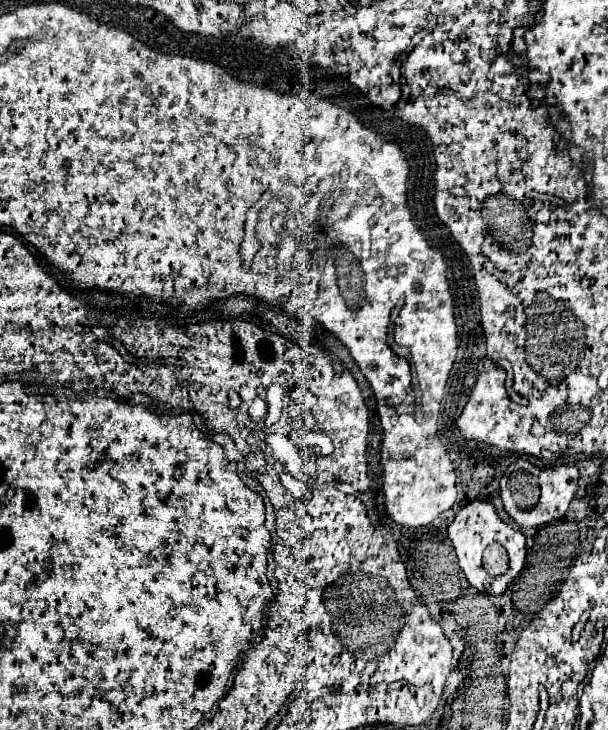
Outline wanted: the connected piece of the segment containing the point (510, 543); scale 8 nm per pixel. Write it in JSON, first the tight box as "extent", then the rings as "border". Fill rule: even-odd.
{"extent":[448,500,526,594],"border":[[[472,500],[464,508],[460,508],[454,522],[448,526],[448,538],[454,544],[456,556],[460,560],[460,566],[462,566],[468,582],[478,590],[486,590],[488,594],[502,594],[506,590],[506,586],[522,570],[524,560],[526,560],[526,536],[522,534],[520,528],[512,528],[512,526],[504,524],[500,520],[496,508],[486,500]],[[492,542],[500,542],[502,546],[506,546],[508,556],[510,556],[510,566],[506,570],[506,574],[502,574],[502,576],[488,576],[488,572],[482,568],[482,562],[480,562],[482,550]]]}

